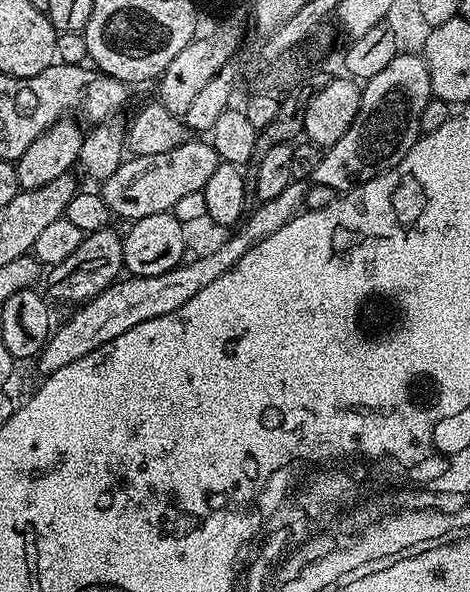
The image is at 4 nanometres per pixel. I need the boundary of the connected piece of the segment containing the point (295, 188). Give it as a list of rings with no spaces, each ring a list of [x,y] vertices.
[[[297,178],[287,186],[287,190],[283,190],[283,194],[271,200],[260,201],[256,205],[258,208],[248,213],[247,219],[232,233],[234,236],[230,240],[223,241],[214,252],[202,251],[195,258],[195,262],[182,262],[177,267],[154,276],[129,276],[118,279],[97,296],[86,300],[66,324],[61,324],[58,328],[56,325],[55,331],[45,341],[45,347],[35,360],[38,370],[41,374],[59,370],[91,354],[99,346],[119,338],[119,334],[127,334],[127,330],[139,326],[139,322],[163,318],[163,314],[179,310],[183,302],[191,302],[191,298],[195,298],[195,294],[199,294],[203,286],[211,286],[215,278],[227,274],[227,270],[231,270],[231,266],[235,266],[235,262],[239,262],[239,258],[247,254],[252,244],[257,244],[263,238],[275,234],[279,226],[287,226],[287,222],[291,222],[293,217],[305,208],[306,187],[306,181]]]

